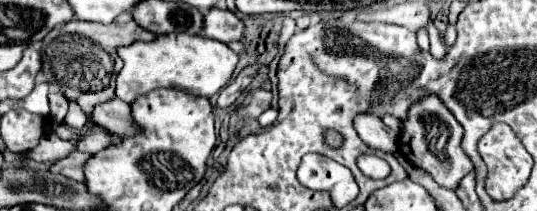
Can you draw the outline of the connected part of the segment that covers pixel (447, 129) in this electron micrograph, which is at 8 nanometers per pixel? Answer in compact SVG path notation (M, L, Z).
M430 94L428 98L420 100L410 108L408 118L402 124L404 132L400 134L400 148L406 148L414 164L424 172L428 172L438 186L454 190L458 182L472 170L472 162L460 148L462 128L452 116L452 112L440 102L438 96Z

